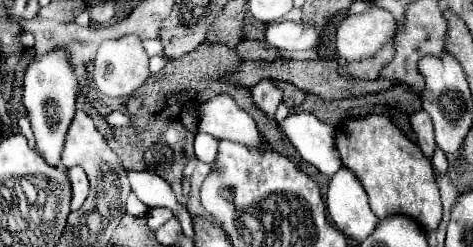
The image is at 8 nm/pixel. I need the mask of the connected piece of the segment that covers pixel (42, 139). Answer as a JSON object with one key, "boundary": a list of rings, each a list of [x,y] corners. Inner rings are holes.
{"boundary":[[[65,47],[51,49],[49,53],[35,57],[29,63],[23,81],[23,105],[29,111],[29,121],[37,139],[37,151],[51,165],[59,165],[63,139],[75,113],[75,97],[77,97],[77,79],[73,73],[71,55]]]}

